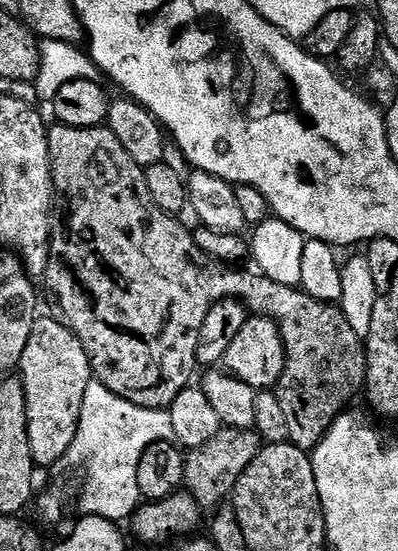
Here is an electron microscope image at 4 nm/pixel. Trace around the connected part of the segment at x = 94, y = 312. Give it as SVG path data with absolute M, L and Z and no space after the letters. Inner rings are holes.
M57 123L51 124L49 126L46 138L48 139L48 151L50 152L50 171L51 177L54 180L54 191L59 198L62 197L66 200L66 222L62 226L55 228L50 234L50 261L46 264L46 272L44 274L44 282L46 281L46 289L50 292L50 297L54 300L54 310L52 310L53 316L60 322L64 327L68 327L68 331L72 331L76 335L76 339L80 339L80 343L84 347L84 351L88 355L90 360L90 372L93 376L101 383L104 387L108 387L108 391L112 391L116 395L120 395L120 399L128 399L128 403L136 403L136 407L148 407L149 409L165 409L169 410L170 405L176 399L176 395L180 395L180 391L187 388L191 384L190 376L193 375L194 369L196 370L196 347L198 346L198 332L202 330L202 324L204 319L208 315L208 311L217 301L227 300L231 295L237 295L244 302L247 310L251 314L261 315L264 317L271 317L273 321L278 324L278 329L282 333L282 342L286 345L286 369L282 372L282 378L278 381L276 386L276 392L278 395L278 402L280 403L281 409L284 410L284 416L288 418L288 431L290 432L289 442L296 447L307 451L313 451L315 447L320 443L320 439L330 430L330 424L332 424L336 418L347 408L346 405L354 396L361 394L363 392L364 386L366 384L366 346L364 344L363 338L356 335L356 331L352 331L351 325L348 323L348 319L342 314L341 308L337 304L329 305L326 301L317 301L314 297L309 297L306 292L301 288L295 287L293 285L281 285L276 283L272 279L263 277L261 273L257 271L251 271L251 273L238 273L237 268L231 267L229 265L223 265L222 262L218 261L214 257L210 257L204 251L200 251L200 247L196 247L194 242L193 232L188 228L185 229L181 225L179 218L177 216L160 211L160 207L156 207L156 203L152 203L152 195L148 195L148 183L146 182L146 171L143 166L136 163L136 159L132 159L132 155L128 155L128 151L124 151L124 143L120 143L120 139L116 139L116 135L112 135L112 131L109 127L99 127L96 129L81 129L80 127L68 127L67 125L60 125Z

